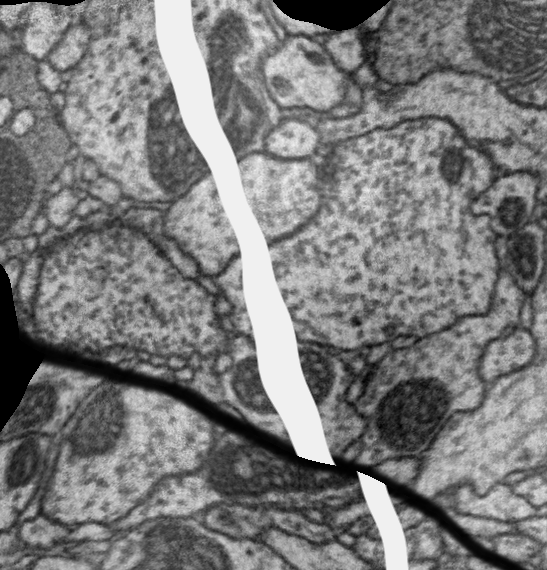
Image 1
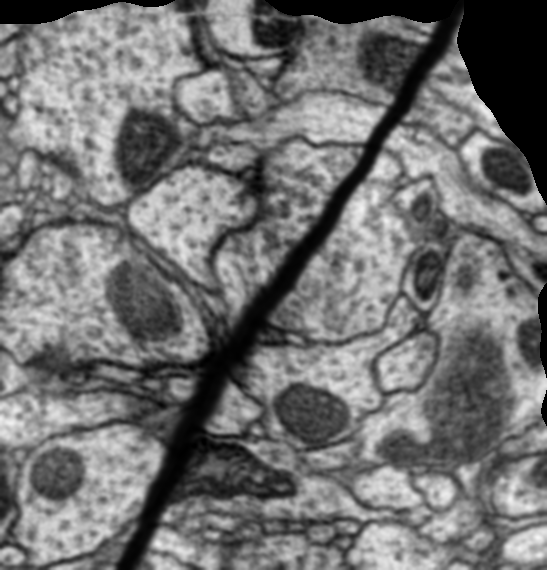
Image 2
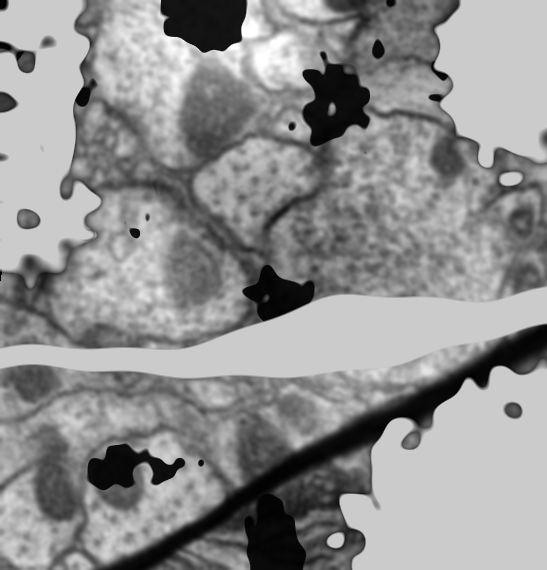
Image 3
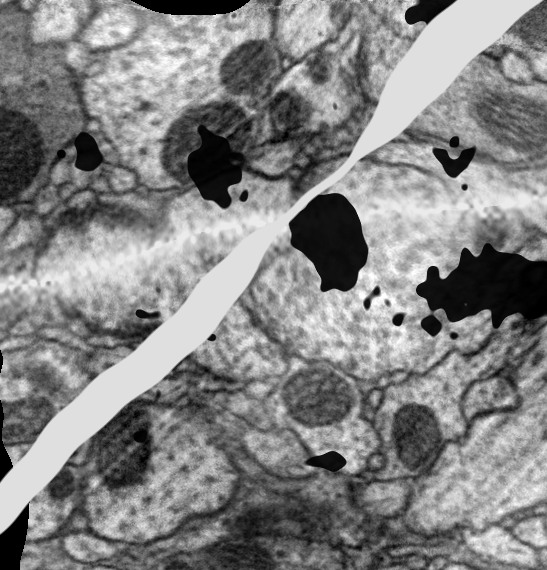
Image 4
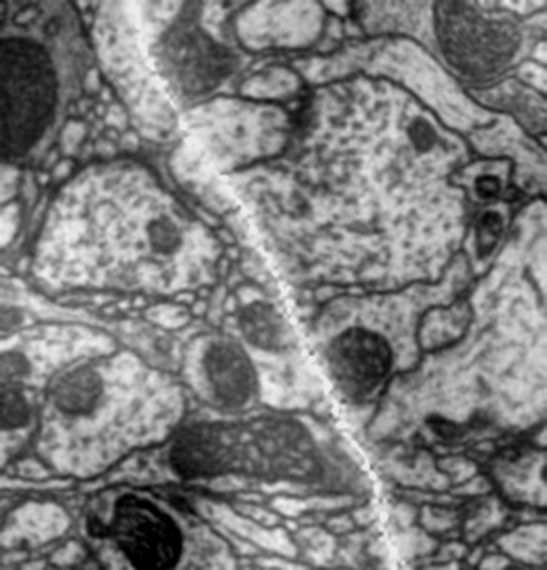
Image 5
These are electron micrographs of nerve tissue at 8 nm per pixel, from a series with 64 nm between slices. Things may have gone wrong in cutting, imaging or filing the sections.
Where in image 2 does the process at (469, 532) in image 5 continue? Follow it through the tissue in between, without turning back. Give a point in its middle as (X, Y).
(480, 541)

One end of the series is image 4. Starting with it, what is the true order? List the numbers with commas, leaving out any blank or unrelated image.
4, 1, 5, 3, 2

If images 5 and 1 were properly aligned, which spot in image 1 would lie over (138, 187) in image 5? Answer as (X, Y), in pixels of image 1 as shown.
(133, 247)

